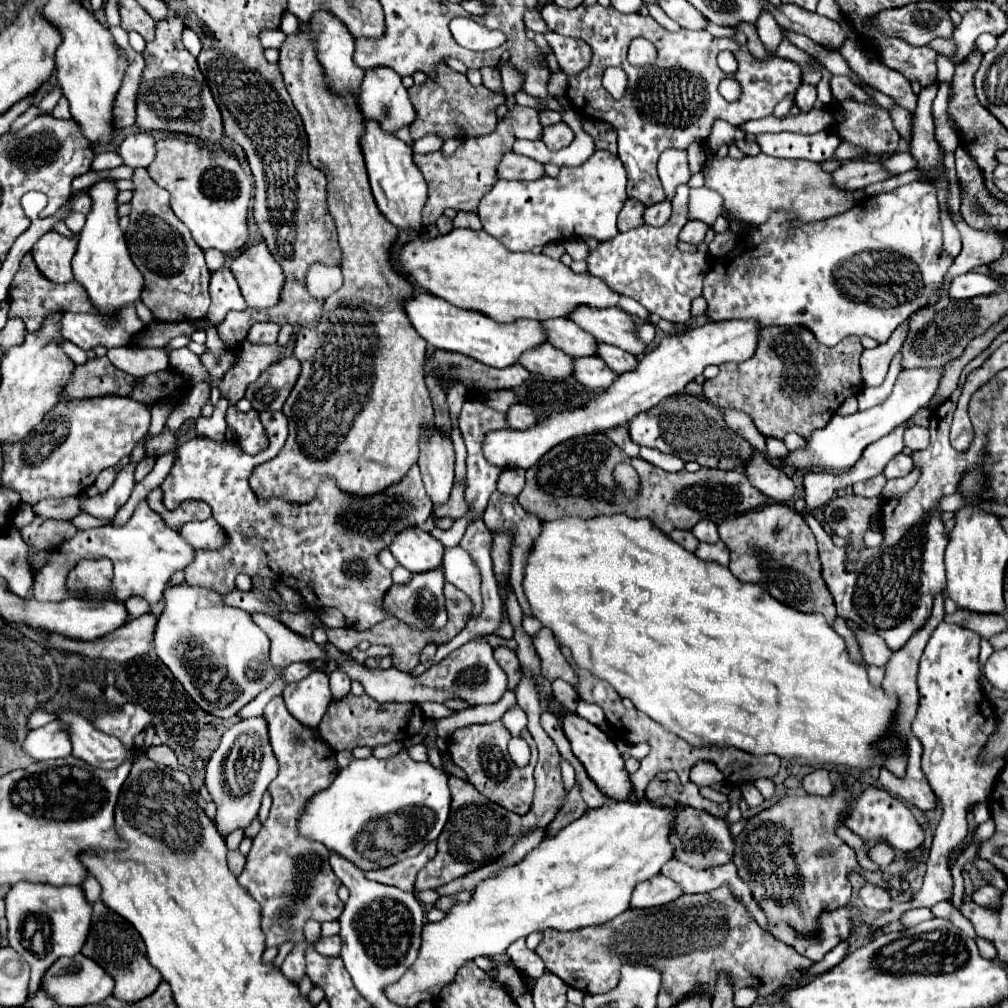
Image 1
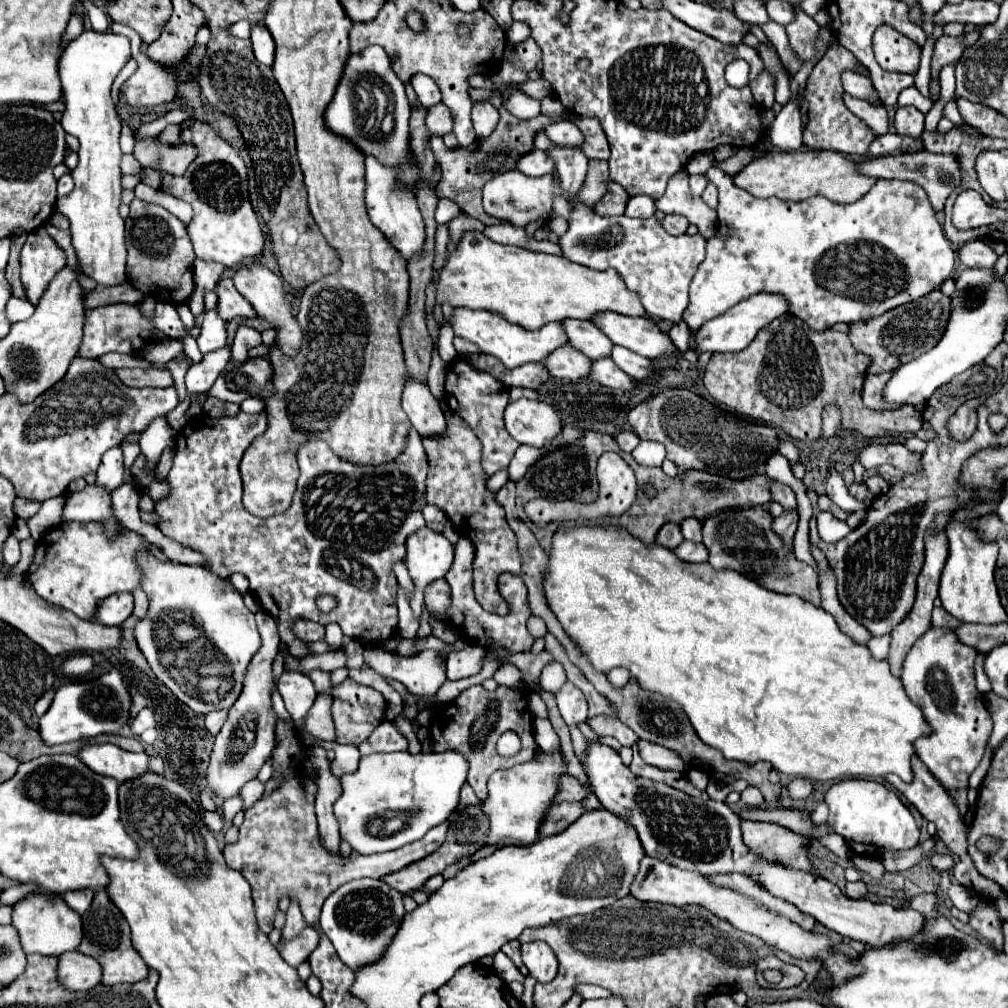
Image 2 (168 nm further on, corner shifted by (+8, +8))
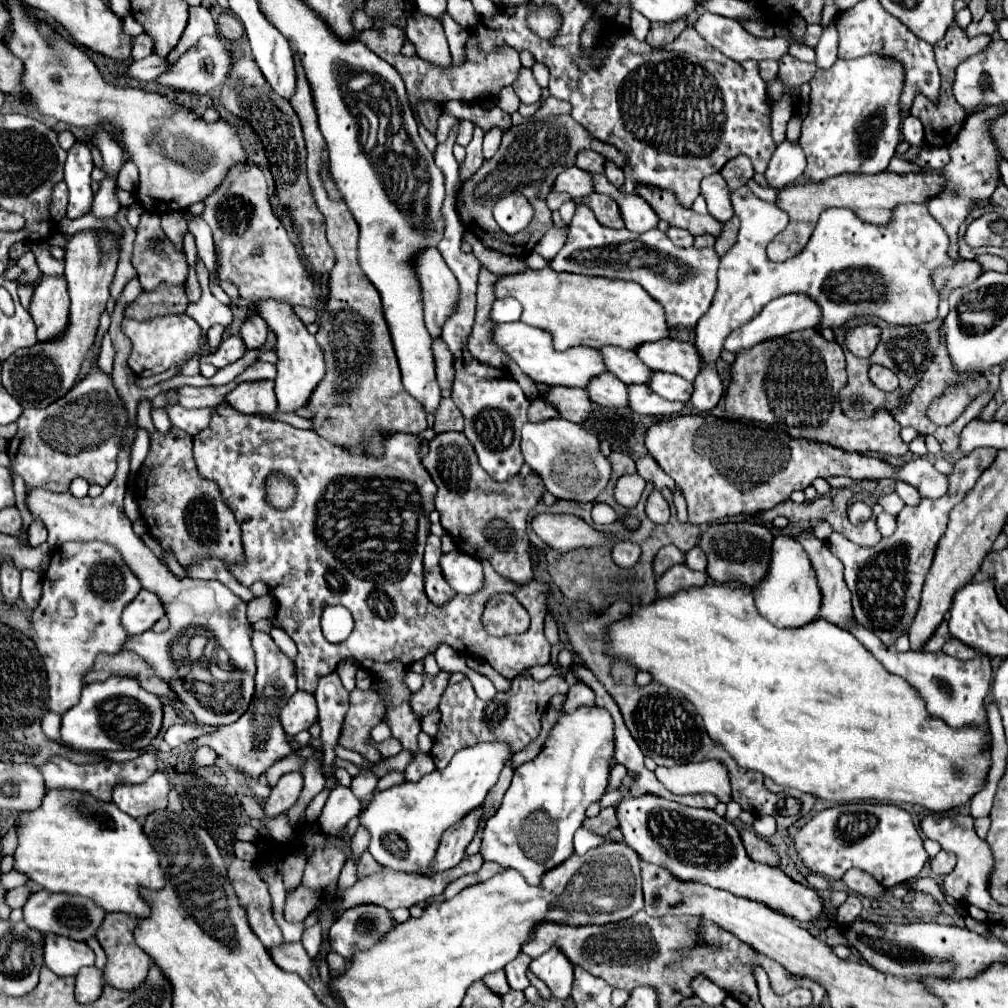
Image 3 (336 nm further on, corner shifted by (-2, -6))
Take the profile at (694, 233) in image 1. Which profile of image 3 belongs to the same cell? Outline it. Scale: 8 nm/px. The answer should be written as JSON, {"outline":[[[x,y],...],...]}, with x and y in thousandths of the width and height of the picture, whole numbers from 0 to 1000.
{"outline":[[[664,226],[664,228],[662,228],[662,234],[664,234],[666,240],[672,242],[672,244],[678,244],[678,246],[688,244],[688,234],[686,234],[682,228],[678,228],[678,226]]]}

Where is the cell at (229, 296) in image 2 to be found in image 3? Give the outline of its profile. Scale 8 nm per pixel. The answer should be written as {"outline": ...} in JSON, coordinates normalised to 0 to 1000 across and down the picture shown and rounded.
{"outline":[[[249,313],[241,319],[237,331],[239,335],[243,337],[243,343],[247,347],[257,347],[265,341],[265,329],[267,329],[267,323],[263,321],[263,317],[259,313]]]}

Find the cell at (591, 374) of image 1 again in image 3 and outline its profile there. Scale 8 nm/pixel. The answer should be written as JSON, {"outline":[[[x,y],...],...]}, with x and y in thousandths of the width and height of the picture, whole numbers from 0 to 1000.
{"outline":[[[628,381],[628,383],[624,383],[624,403],[626,403],[626,407],[630,407],[632,411],[638,411],[638,413],[664,413],[664,411],[674,411],[680,401],[664,399],[664,397],[652,393],[640,381]]]}

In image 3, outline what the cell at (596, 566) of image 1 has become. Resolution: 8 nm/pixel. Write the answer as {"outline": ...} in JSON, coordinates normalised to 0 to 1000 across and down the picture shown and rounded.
{"outline":[[[699,579],[697,583],[676,585],[672,587],[672,591],[652,593],[646,601],[628,601],[628,611],[606,619],[602,629],[604,629],[602,631],[604,647],[612,655],[620,655],[634,665],[642,665],[648,669],[650,677],[666,685],[678,687],[682,694],[689,698],[691,706],[695,708],[703,730],[709,736],[713,736],[731,754],[735,762],[751,764],[779,782],[791,782],[795,786],[803,786],[811,792],[831,798],[863,794],[863,796],[888,799],[910,798],[914,802],[920,802],[922,806],[939,806],[943,802],[951,802],[959,798],[979,778],[979,768],[985,758],[983,756],[983,726],[979,718],[941,722],[934,712],[928,712],[920,706],[918,694],[898,673],[882,669],[878,661],[866,649],[862,649],[860,643],[850,633],[846,633],[844,627],[828,619],[822,619],[816,613],[795,623],[771,623],[751,607],[747,587],[743,583]]]}

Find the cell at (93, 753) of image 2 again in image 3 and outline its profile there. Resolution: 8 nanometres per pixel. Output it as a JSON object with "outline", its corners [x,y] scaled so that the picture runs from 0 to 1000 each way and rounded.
{"outline":[[[154,766],[146,776],[136,780],[116,780],[112,786],[112,796],[118,804],[122,804],[128,810],[144,813],[154,804],[166,802],[166,788],[170,784],[168,774],[162,766]]]}

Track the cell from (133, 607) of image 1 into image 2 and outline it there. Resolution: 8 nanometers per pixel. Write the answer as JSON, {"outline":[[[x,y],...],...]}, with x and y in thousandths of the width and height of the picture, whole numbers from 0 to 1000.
{"outline":[[[136,583],[136,585],[132,587],[132,591],[134,591],[134,603],[132,603],[132,611],[142,613],[142,611],[146,609],[146,591],[142,589],[142,585],[140,585],[140,583]]]}

